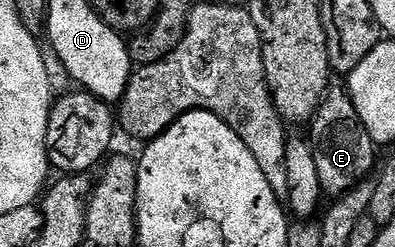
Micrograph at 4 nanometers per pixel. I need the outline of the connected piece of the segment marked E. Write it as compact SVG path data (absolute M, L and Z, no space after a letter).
M330 84L328 93L313 116L311 128L311 144L322 194L329 196L330 193L330 198L339 198L374 172L378 164L378 146L374 145L371 135L367 135L367 127L363 127L363 119L359 119L359 111L355 111L355 103L344 84Z

